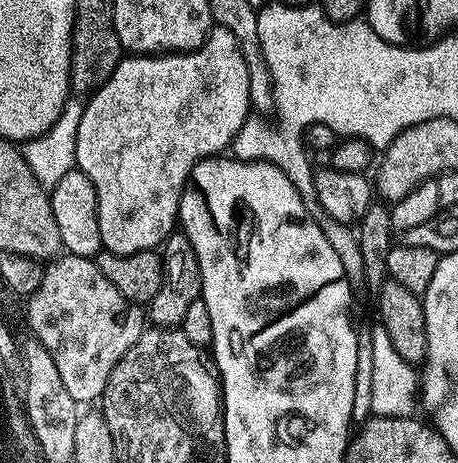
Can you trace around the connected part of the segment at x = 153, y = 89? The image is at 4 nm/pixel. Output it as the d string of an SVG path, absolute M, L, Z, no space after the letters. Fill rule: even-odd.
M214 25L210 29L205 43L198 50L190 50L184 54L162 54L160 56L125 56L121 63L111 72L111 76L96 90L88 95L85 102L83 120L79 120L79 132L75 144L77 157L76 169L81 170L95 184L95 196L99 208L99 236L102 247L111 254L130 254L144 250L157 250L178 225L177 209L181 199L181 191L186 189L197 162L204 158L212 158L230 149L235 135L243 128L243 124L251 117L249 101L249 77L247 76L247 60L243 58L240 42L234 33L227 28Z

